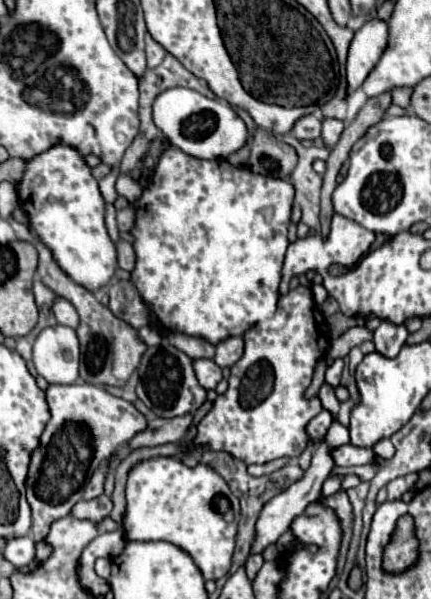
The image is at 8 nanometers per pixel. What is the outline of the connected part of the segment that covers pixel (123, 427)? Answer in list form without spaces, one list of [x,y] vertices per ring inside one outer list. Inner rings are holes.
[[[52,384],[46,390],[46,400],[52,418],[46,424],[38,450],[32,454],[32,464],[26,480],[26,496],[32,508],[32,538],[44,540],[54,520],[70,514],[72,506],[82,500],[84,486],[92,472],[120,446],[130,442],[138,432],[146,430],[148,420],[132,402],[112,396],[102,386],[82,384]]]

